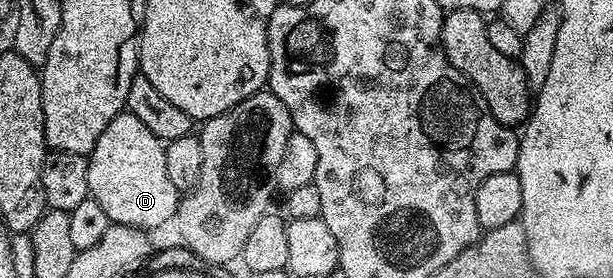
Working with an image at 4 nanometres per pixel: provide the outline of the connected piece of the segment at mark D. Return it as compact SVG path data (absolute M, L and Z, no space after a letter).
M122 112L106 124L87 159L89 195L98 200L109 223L153 232L175 219L178 192L166 176L164 147L165 143L133 114Z

